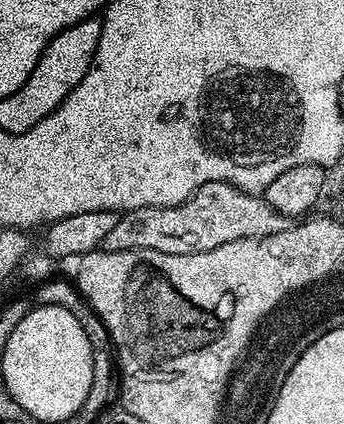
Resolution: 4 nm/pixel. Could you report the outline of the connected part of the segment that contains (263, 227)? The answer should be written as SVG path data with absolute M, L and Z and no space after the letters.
M211 181L199 188L190 199L174 207L144 207L124 212L119 225L115 225L115 229L111 229L111 234L106 237L103 247L107 251L126 251L138 247L172 255L207 253L207 249L219 249L219 245L227 245L227 241L262 239L271 237L271 233L283 233L283 229L291 229L294 222L294 216L279 213L279 209L275 209L260 194L240 191L235 185L223 181Z

